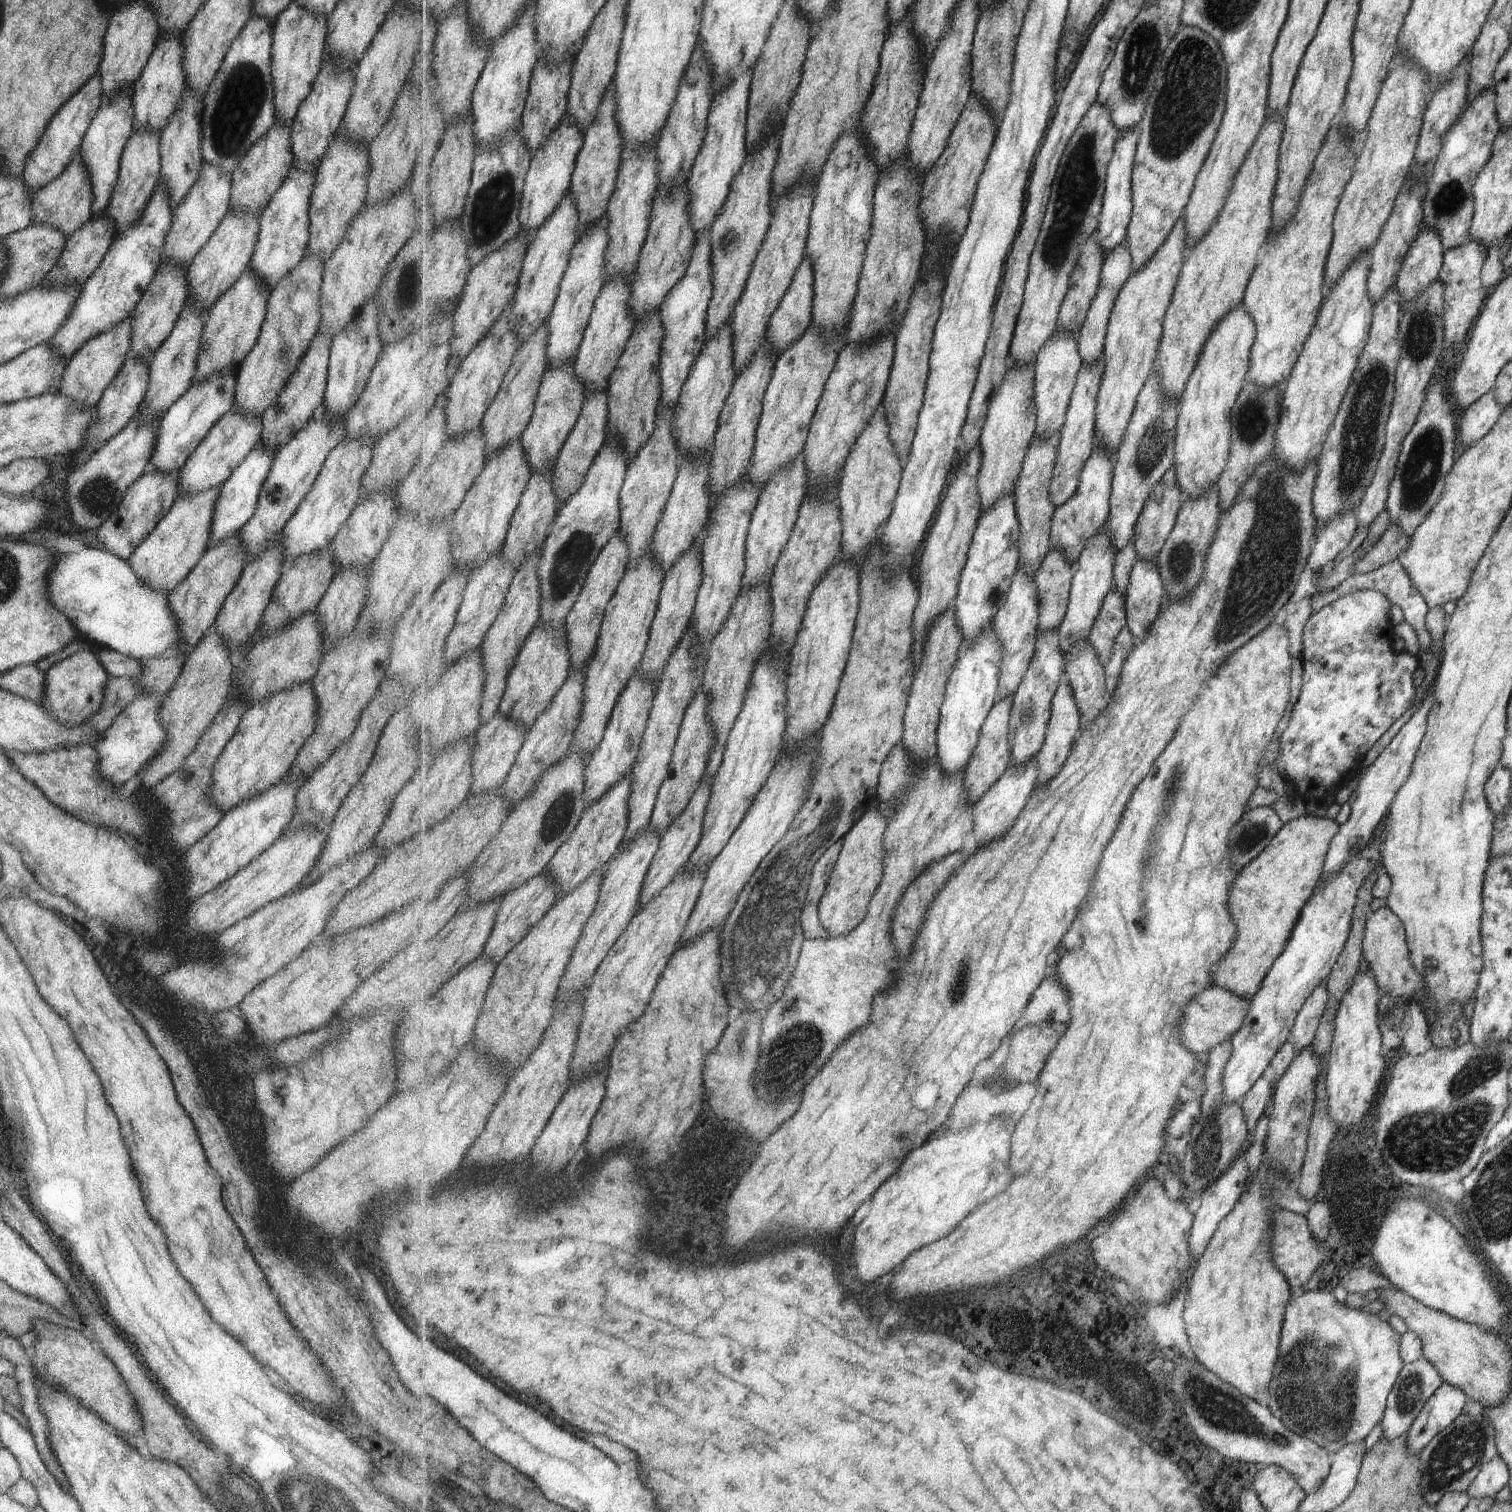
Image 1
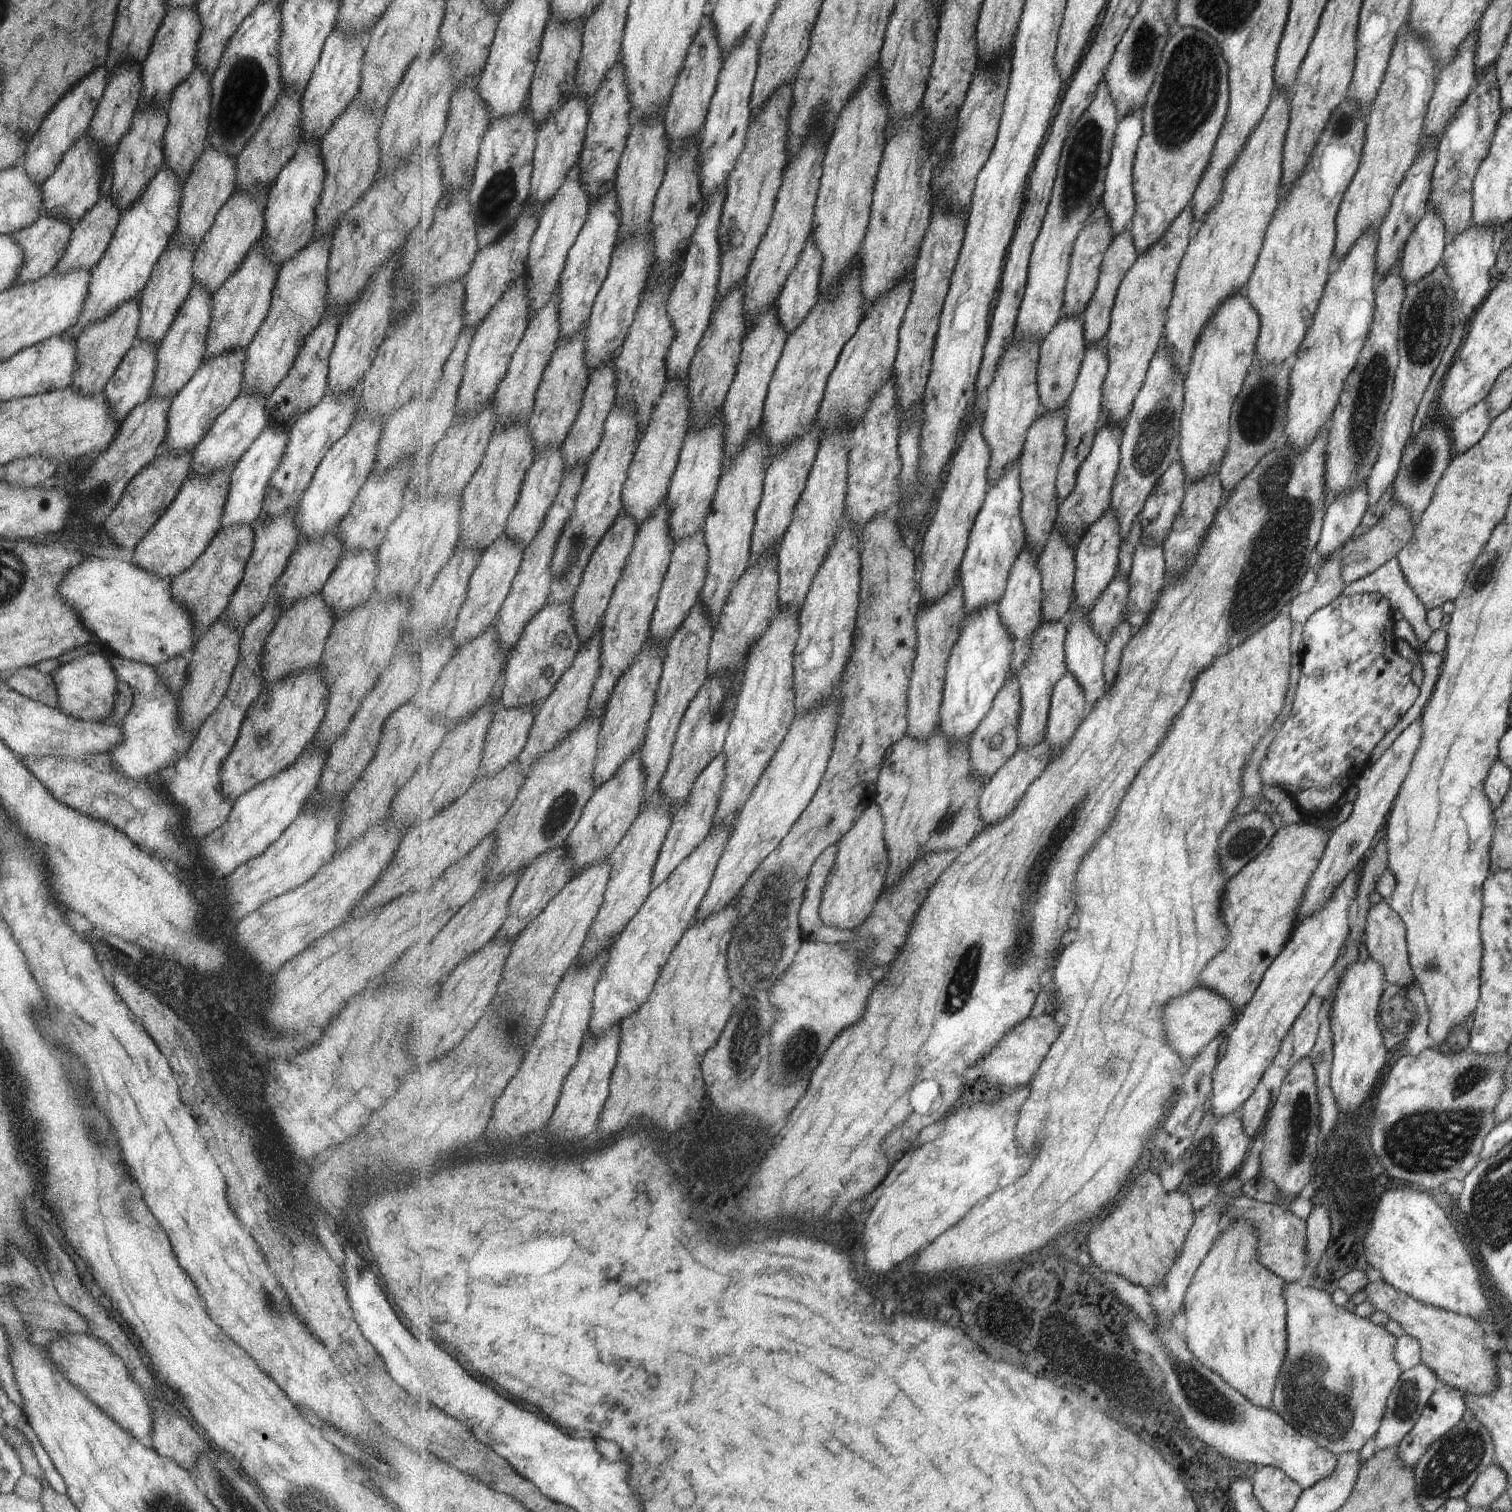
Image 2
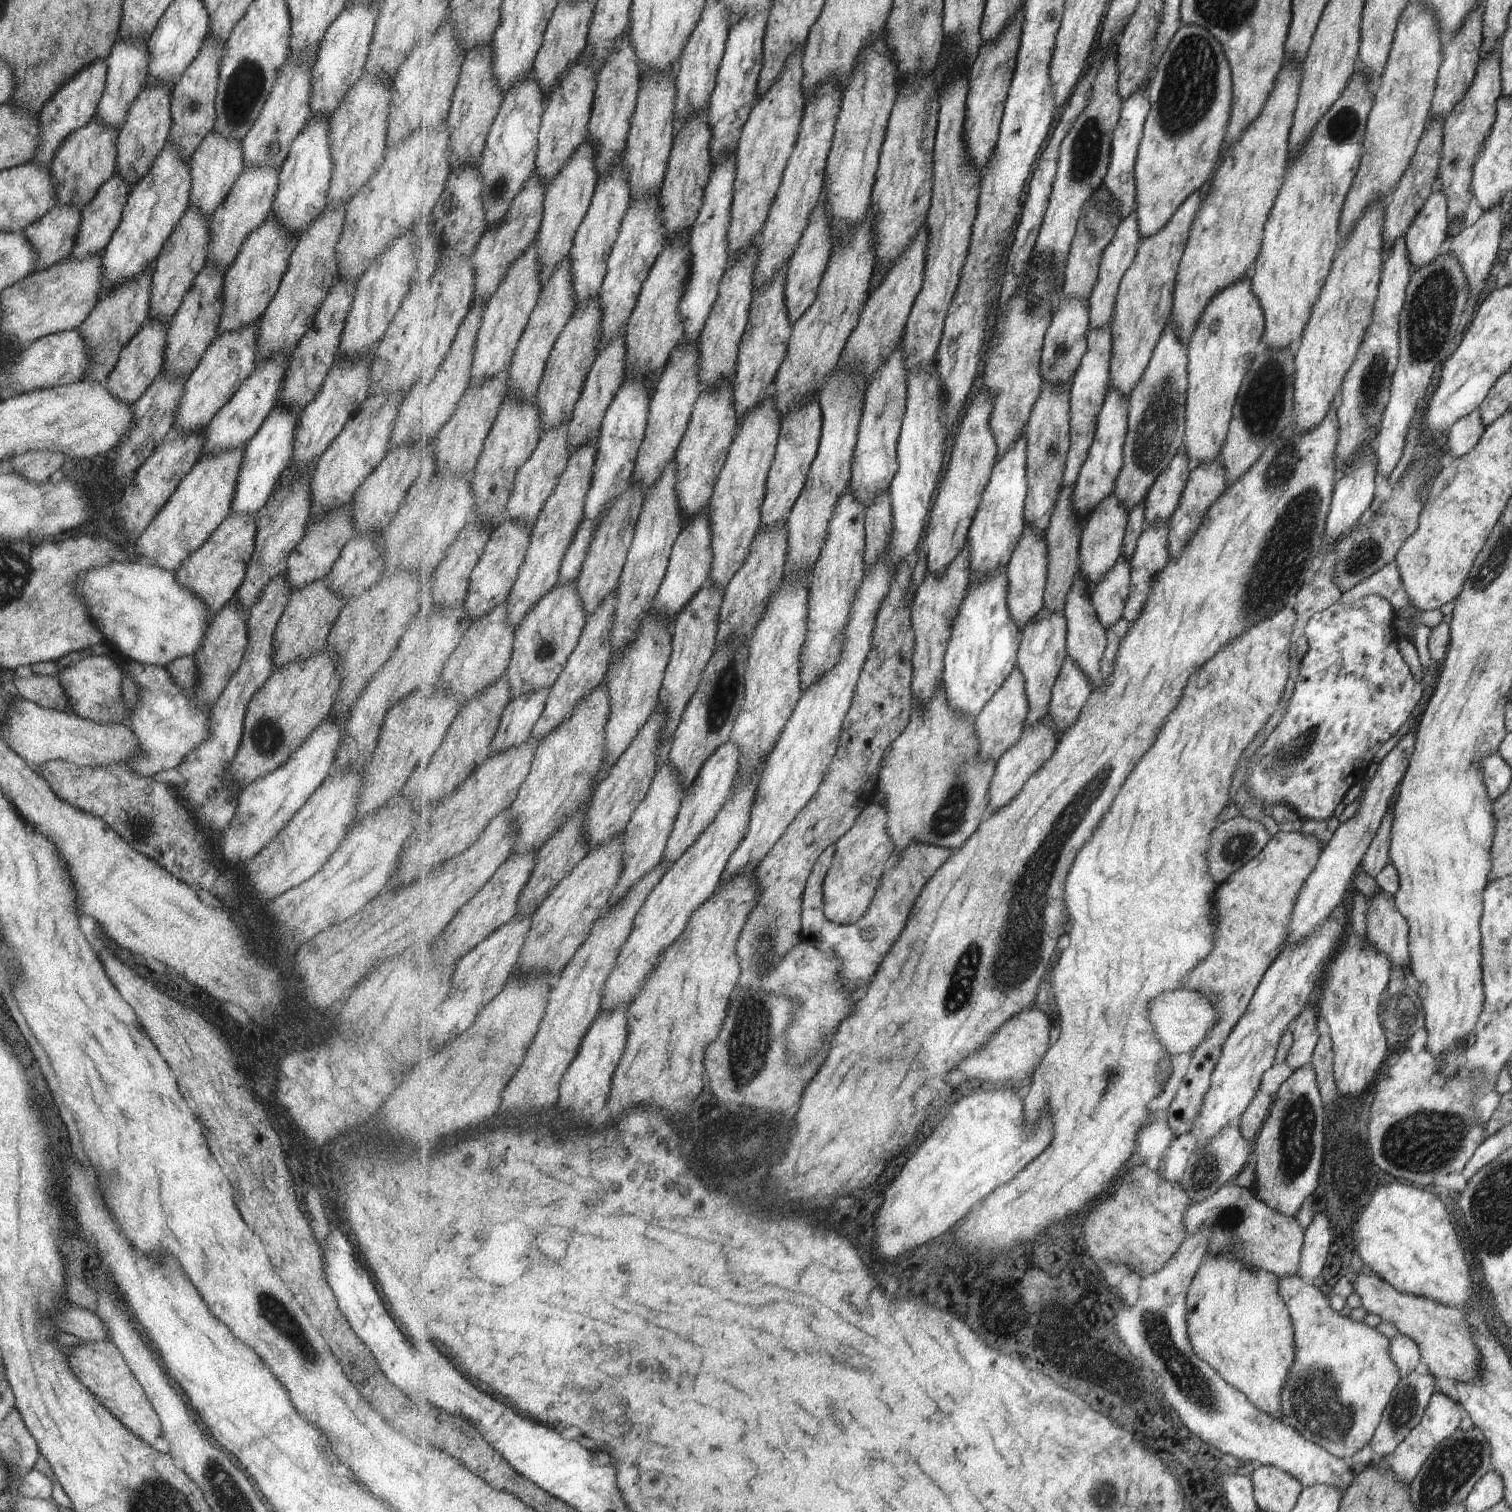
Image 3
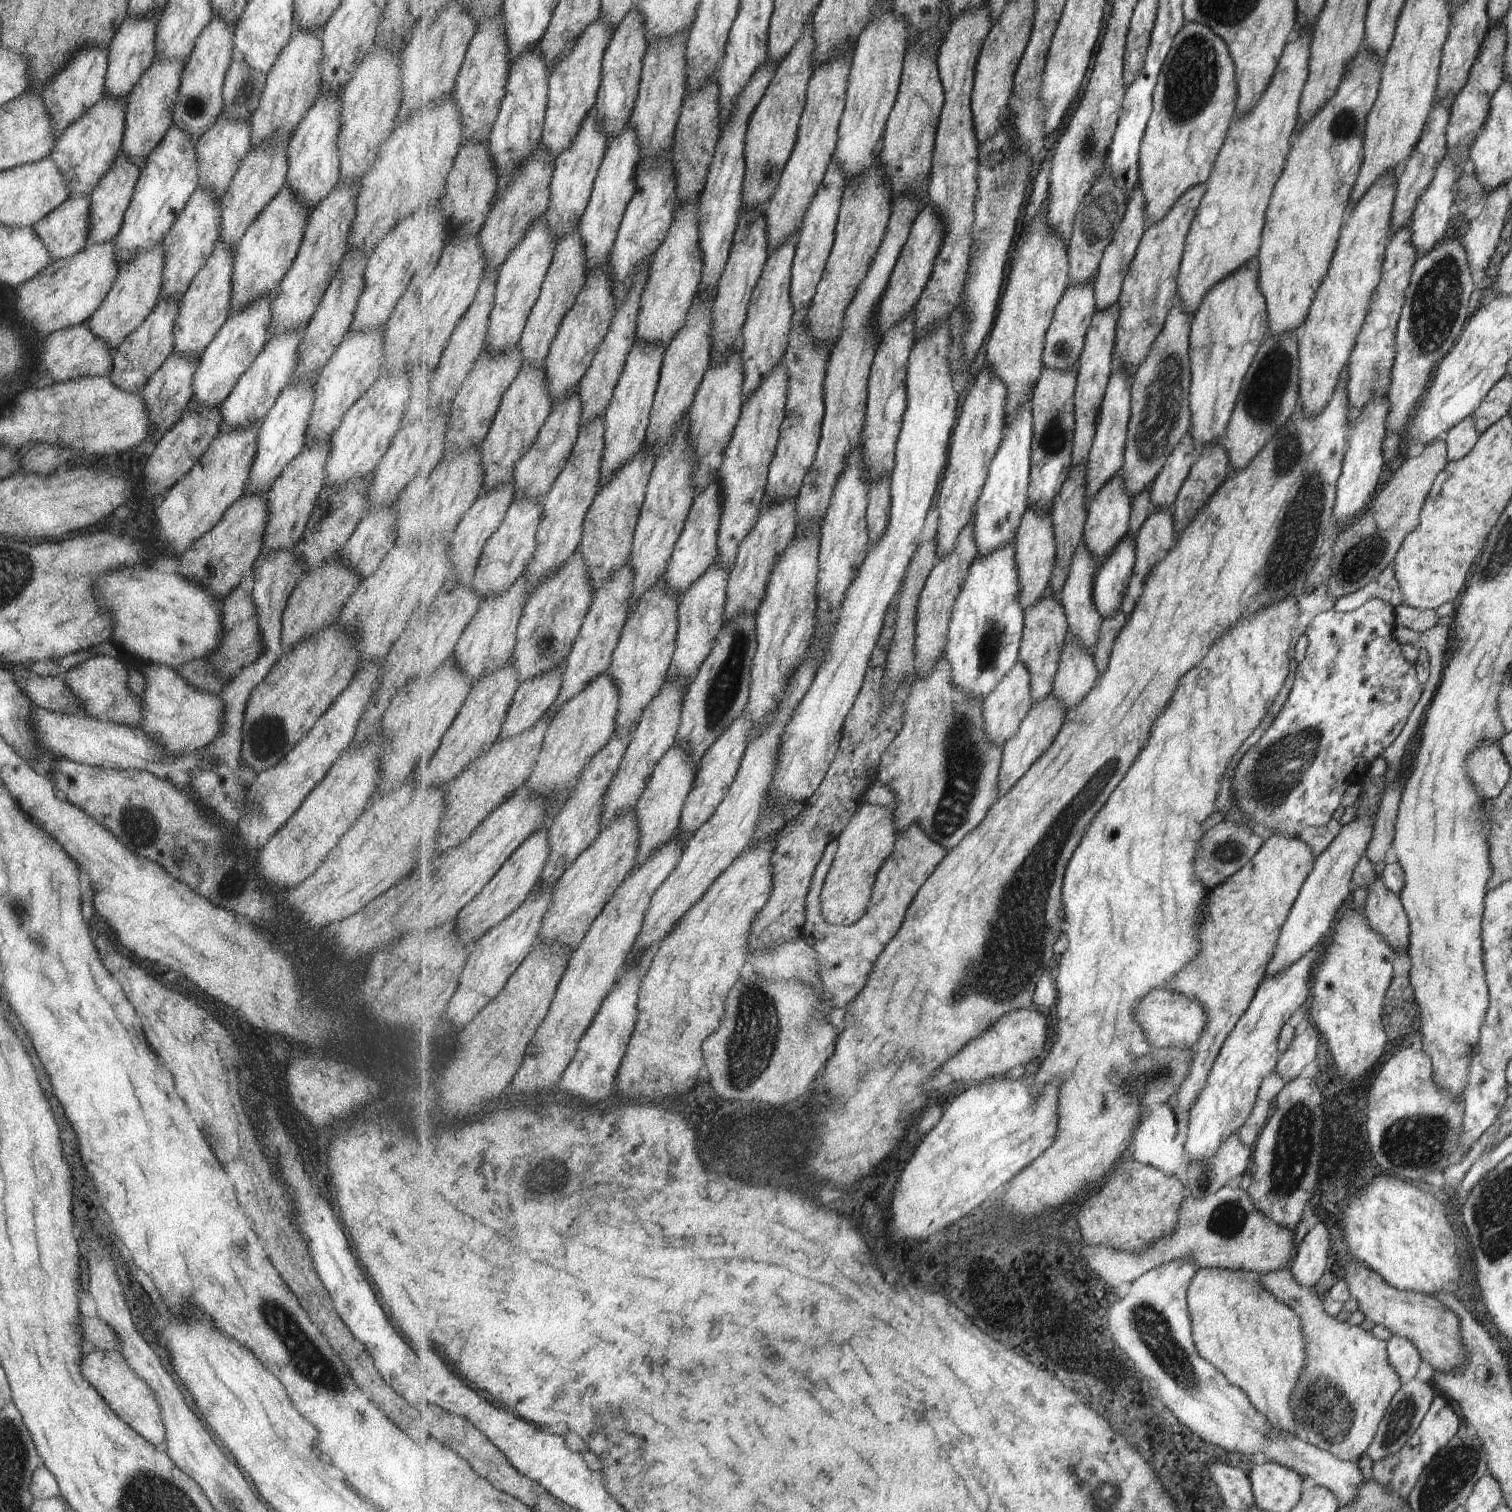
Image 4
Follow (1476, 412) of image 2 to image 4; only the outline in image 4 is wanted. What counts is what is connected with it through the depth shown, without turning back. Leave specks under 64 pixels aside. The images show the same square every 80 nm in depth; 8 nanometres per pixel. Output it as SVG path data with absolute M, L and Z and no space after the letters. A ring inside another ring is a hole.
M1465 417L1461 422L1454 424L1442 438L1446 446L1446 460L1456 461L1473 448L1479 434L1474 427L1473 419Z

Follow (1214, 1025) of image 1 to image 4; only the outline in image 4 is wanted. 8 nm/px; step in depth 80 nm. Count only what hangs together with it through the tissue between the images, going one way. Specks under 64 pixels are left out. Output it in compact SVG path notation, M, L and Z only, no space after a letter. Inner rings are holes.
M1155 989L1139 1001L1136 1019L1141 1023L1154 1048L1175 1047L1189 1051L1204 1035L1209 1015L1204 1004L1193 997L1169 989Z

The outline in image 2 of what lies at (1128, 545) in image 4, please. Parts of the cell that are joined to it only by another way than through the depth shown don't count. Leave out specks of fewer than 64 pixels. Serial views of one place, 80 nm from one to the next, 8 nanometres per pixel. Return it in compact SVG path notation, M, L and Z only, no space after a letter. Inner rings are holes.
M1118 572L1091 611L1089 619L1093 630L1105 646L1108 646L1112 636L1126 621L1130 588L1129 578Z

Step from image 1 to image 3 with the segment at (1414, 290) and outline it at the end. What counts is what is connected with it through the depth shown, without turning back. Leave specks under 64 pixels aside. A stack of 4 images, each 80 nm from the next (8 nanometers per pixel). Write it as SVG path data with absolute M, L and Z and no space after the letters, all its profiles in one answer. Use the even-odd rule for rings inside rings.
M1433 188L1404 234L1411 272L1428 265L1444 252L1448 223L1445 197Z

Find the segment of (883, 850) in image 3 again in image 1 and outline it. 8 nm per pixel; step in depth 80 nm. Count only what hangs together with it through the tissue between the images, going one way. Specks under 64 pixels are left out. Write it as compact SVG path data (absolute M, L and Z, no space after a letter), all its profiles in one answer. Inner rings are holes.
M870 807L860 823L844 837L845 844L818 908L822 926L827 928L831 937L842 938L854 932L866 920L875 892L885 876L887 828L888 821L879 812L879 807Z

